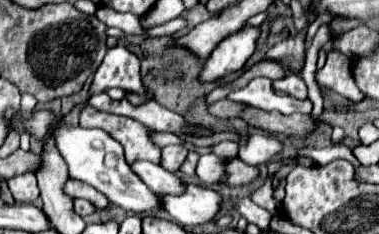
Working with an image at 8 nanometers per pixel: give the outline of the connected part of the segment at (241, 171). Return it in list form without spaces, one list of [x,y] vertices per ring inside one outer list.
[[[234,158],[232,162],[226,164],[226,170],[228,170],[228,178],[226,178],[226,184],[246,184],[246,182],[252,182],[258,178],[258,168],[256,166],[250,166],[250,164],[244,164],[242,160]]]

